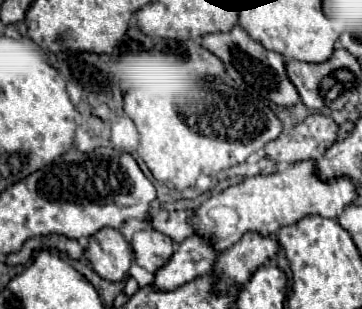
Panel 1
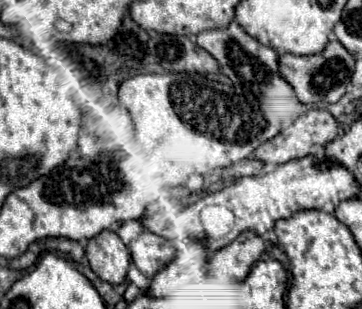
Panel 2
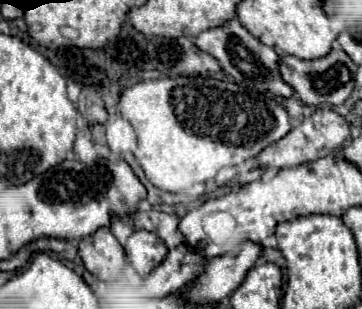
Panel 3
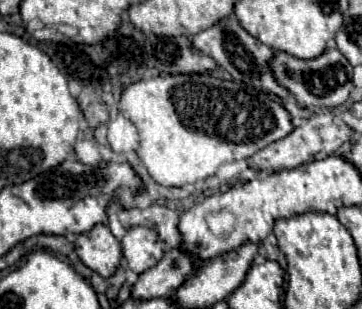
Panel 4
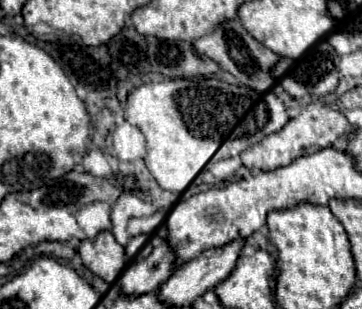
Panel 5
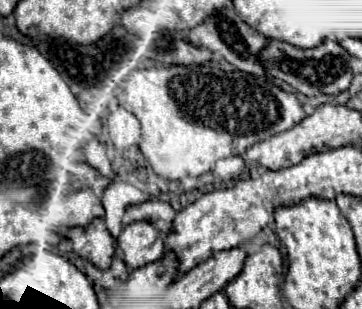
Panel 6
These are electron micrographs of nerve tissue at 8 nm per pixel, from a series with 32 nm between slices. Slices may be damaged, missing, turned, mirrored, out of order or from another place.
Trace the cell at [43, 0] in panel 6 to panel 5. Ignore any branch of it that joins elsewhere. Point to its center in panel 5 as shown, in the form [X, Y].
[86, 6]

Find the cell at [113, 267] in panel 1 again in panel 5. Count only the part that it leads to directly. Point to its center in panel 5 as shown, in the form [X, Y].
[105, 258]

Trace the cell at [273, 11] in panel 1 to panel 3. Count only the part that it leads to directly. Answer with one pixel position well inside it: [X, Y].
[299, 13]

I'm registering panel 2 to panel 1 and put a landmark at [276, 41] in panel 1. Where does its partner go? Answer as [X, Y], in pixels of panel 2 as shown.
[273, 37]

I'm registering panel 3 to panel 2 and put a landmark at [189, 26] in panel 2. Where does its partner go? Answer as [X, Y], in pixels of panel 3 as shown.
[191, 28]

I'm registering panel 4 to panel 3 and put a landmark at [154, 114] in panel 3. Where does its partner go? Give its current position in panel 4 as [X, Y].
[156, 113]

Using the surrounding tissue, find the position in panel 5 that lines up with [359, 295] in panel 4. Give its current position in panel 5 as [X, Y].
[354, 290]

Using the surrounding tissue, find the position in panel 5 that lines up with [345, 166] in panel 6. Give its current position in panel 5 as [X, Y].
[336, 168]

